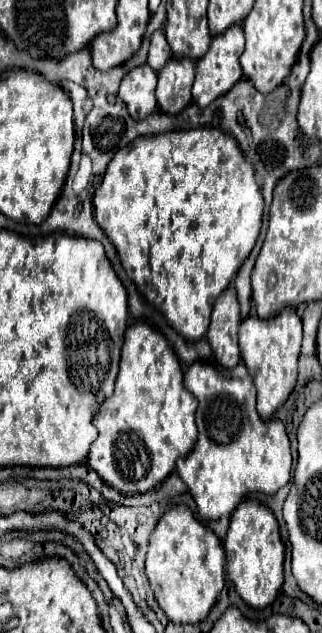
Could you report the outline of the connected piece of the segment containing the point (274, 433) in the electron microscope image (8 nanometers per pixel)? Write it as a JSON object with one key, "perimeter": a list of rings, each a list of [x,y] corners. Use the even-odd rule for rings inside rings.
{"perimeter":[[[195,360],[195,364],[191,364],[185,370],[185,388],[199,402],[195,412],[199,438],[195,442],[195,448],[187,456],[177,460],[177,472],[181,480],[189,486],[191,496],[195,498],[199,516],[203,520],[219,520],[221,516],[231,514],[247,492],[257,490],[265,494],[275,494],[281,486],[285,486],[291,480],[291,452],[289,452],[285,426],[277,418],[261,420],[261,416],[257,414],[253,378],[247,372],[243,362],[239,362],[233,370],[229,370],[229,378],[227,378],[213,360]]]}

